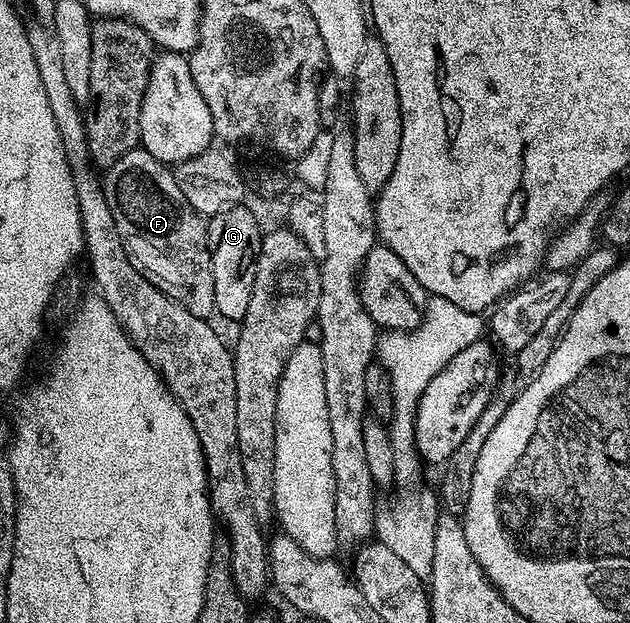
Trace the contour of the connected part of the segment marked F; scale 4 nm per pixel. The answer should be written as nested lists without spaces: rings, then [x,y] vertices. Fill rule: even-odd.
[[[137,149],[118,157],[118,161],[114,161],[114,165],[103,172],[102,182],[106,201],[110,205],[110,213],[114,213],[114,225],[118,225],[118,233],[128,249],[128,254],[170,298],[190,309],[194,317],[211,320],[216,306],[208,225],[205,216],[199,215],[190,205],[190,201],[182,197],[182,189],[173,168],[150,157],[150,153],[146,153],[143,149]]]

